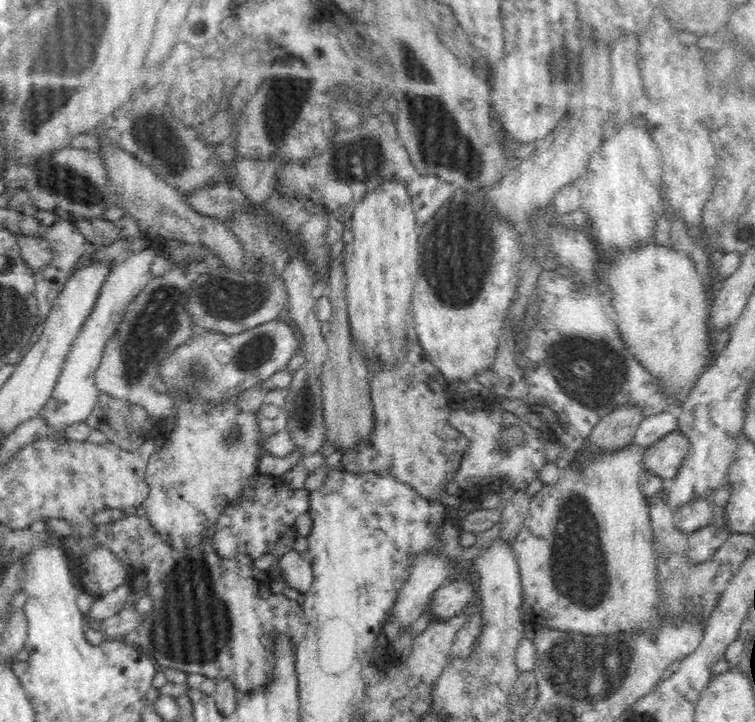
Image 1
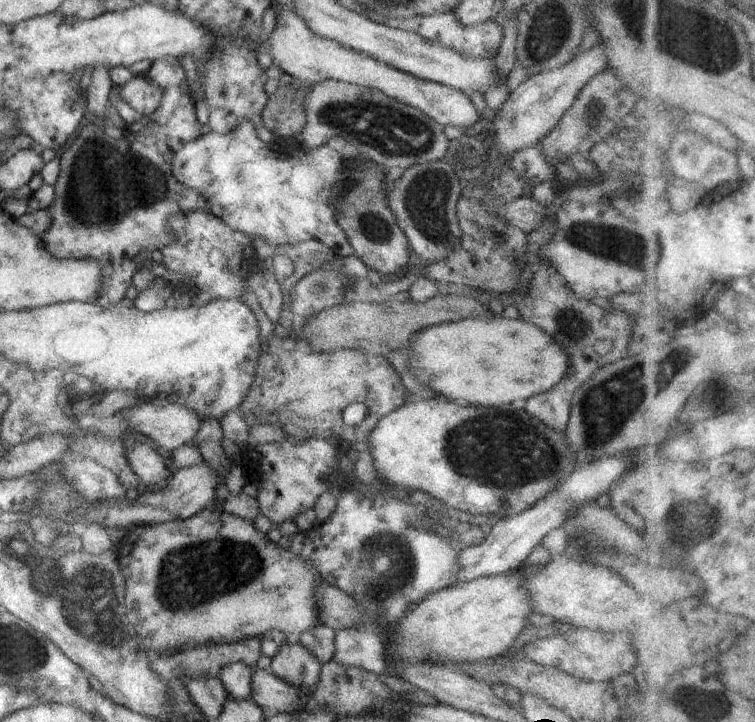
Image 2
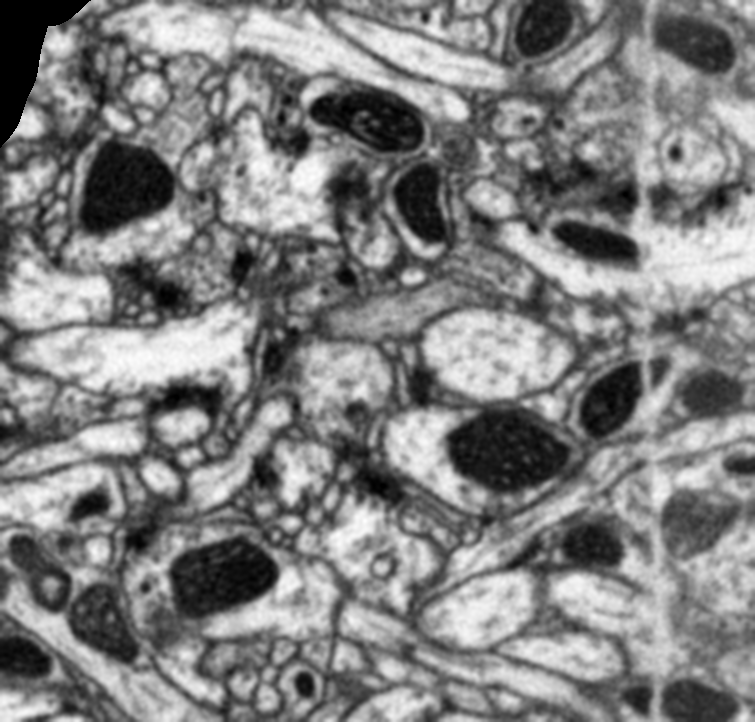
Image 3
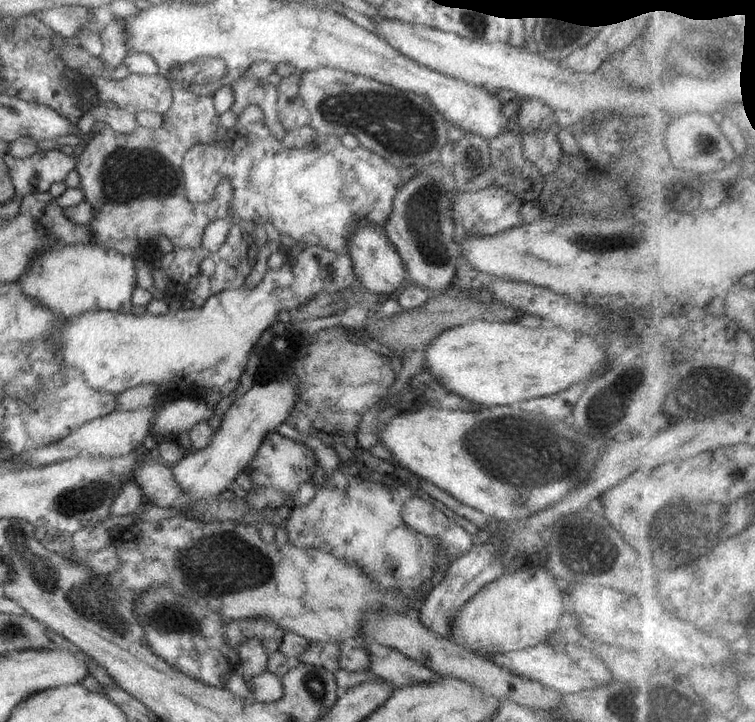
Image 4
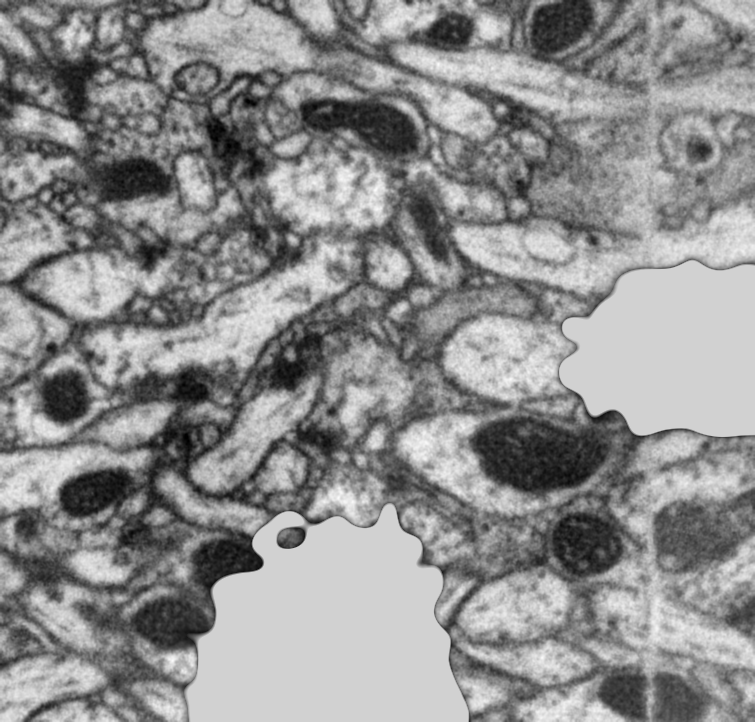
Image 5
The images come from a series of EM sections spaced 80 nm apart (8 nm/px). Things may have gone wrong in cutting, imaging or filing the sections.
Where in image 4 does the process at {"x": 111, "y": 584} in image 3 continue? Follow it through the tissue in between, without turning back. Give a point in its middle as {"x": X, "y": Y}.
{"x": 67, "y": 597}

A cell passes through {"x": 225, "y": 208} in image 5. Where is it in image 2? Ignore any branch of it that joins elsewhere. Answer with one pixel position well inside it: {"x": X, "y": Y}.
{"x": 113, "y": 199}

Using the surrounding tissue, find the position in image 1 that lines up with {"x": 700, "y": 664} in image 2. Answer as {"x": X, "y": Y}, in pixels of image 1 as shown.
{"x": 699, "y": 60}

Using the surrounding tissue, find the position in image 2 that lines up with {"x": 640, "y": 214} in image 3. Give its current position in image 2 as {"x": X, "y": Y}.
{"x": 647, "y": 210}

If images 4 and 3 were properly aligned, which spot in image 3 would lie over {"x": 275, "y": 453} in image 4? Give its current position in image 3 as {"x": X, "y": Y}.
{"x": 291, "y": 460}

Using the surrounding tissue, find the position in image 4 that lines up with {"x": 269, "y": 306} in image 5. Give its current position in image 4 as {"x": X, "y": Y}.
{"x": 263, "y": 304}

